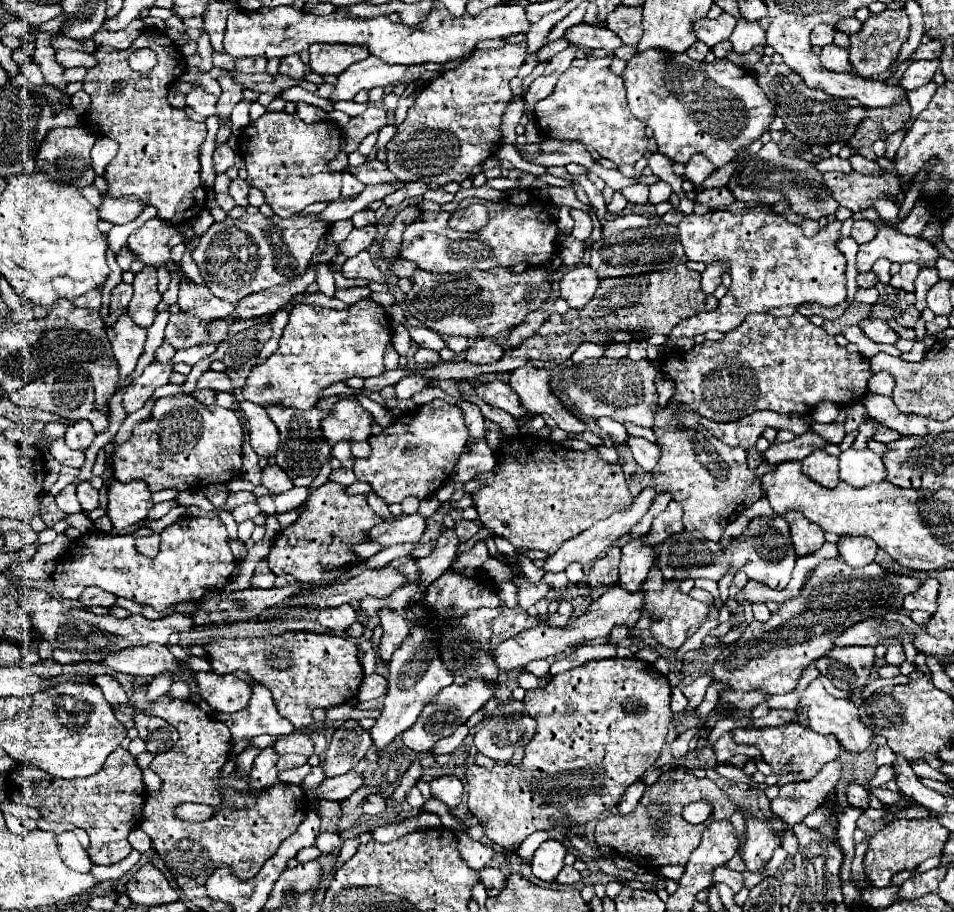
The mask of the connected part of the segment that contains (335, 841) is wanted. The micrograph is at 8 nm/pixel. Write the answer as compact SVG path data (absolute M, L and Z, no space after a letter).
M321 831L317 835L317 841L315 845L319 847L321 853L333 853L335 849L341 847L341 837L337 833L331 833L331 831Z

